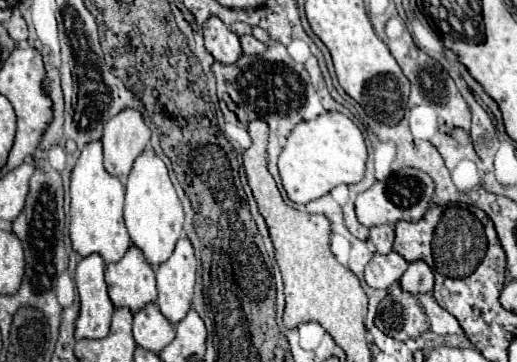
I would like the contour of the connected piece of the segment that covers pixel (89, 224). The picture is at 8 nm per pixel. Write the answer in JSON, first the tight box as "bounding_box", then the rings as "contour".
{"bounding_box":[70,143,130,263],"contour":[[[88,143],[76,161],[70,183],[70,241],[72,249],[84,257],[98,253],[104,263],[118,263],[130,247],[130,237],[122,219],[124,187],[120,179],[108,175],[102,165],[102,145]]]}

